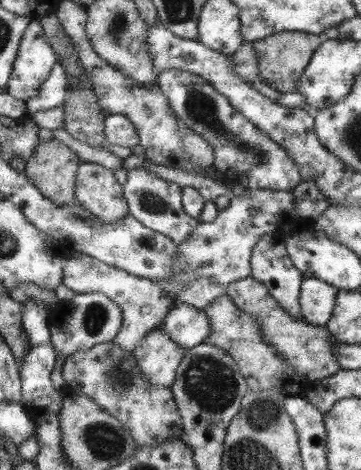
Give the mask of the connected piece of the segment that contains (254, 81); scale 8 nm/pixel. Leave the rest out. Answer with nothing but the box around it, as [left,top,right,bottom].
[231,42,281,103]

